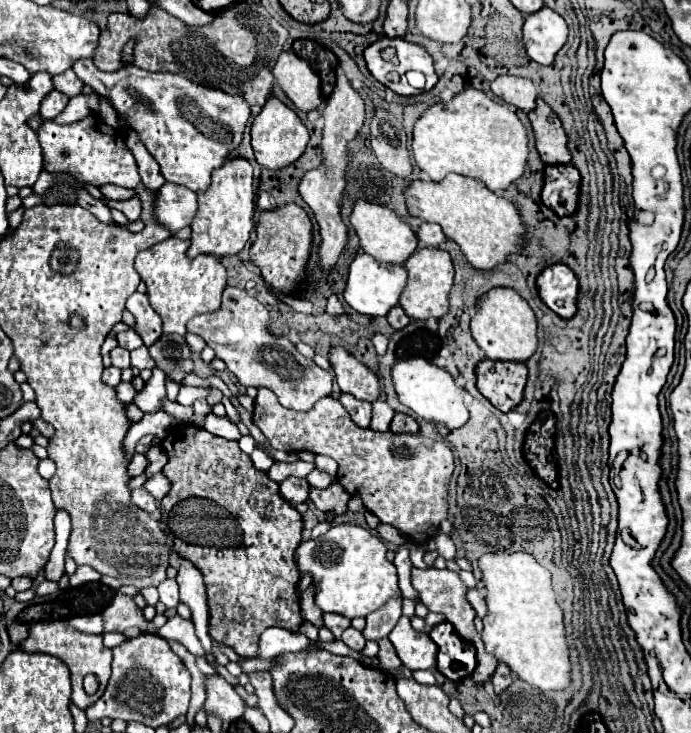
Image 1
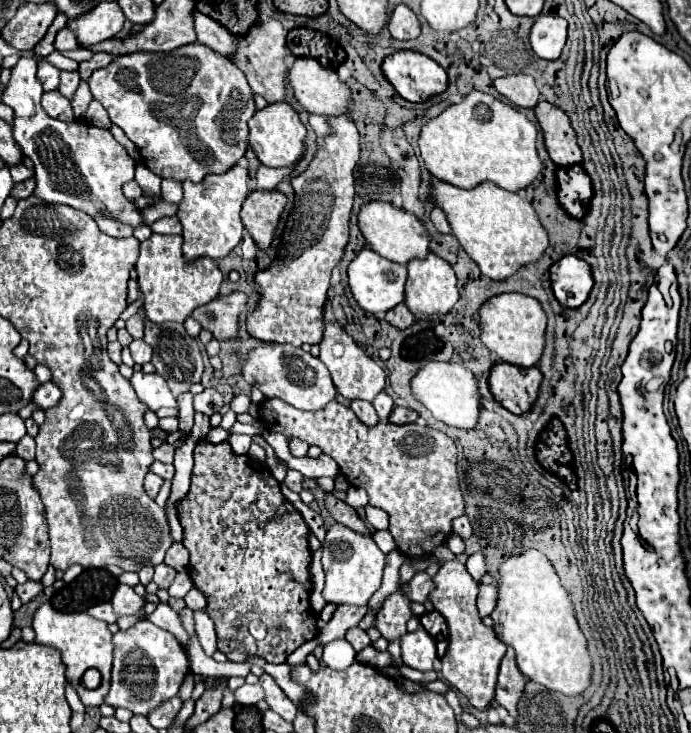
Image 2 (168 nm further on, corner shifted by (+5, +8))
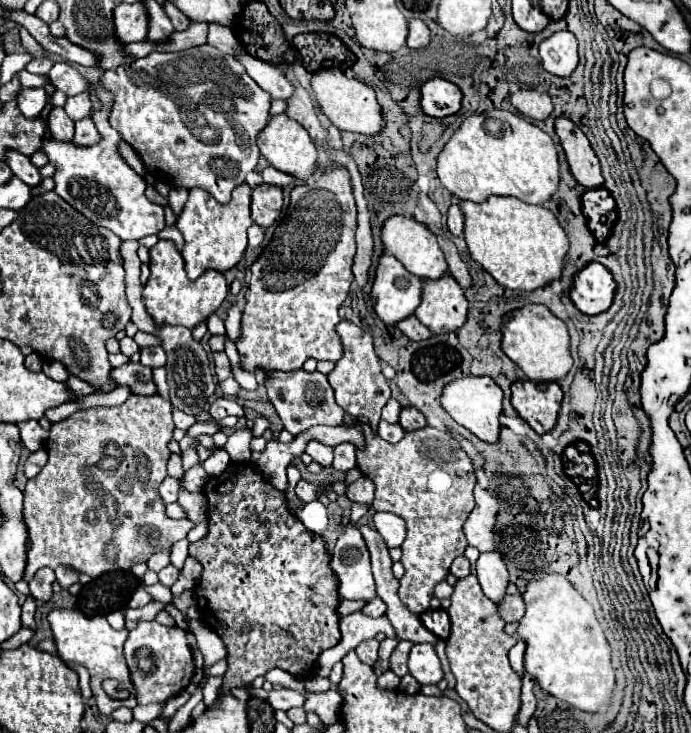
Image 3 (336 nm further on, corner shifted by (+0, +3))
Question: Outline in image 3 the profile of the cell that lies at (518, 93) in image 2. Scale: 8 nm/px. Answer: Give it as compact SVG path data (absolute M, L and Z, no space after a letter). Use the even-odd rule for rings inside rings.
M512 89L510 103L526 117L532 117L536 121L546 119L552 113L550 95L536 91L536 89Z

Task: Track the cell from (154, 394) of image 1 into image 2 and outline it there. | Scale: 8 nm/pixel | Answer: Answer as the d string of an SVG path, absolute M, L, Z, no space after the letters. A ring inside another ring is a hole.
M133 372L133 376L129 378L131 386L135 388L137 396L149 404L149 408L161 408L161 406L171 406L171 408L179 408L177 400L173 398L165 378L161 378L159 374L145 374L145 372Z

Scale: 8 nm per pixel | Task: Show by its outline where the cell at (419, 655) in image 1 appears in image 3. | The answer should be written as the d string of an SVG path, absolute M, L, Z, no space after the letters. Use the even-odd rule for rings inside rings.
M418 643L412 647L410 659L408 659L408 669L410 669L410 675L420 685L438 683L442 679L440 659L436 655L434 645L430 645L430 643Z

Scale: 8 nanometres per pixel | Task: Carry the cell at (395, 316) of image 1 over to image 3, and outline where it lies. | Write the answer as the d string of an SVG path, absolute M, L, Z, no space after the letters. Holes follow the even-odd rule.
M414 315L402 319L400 323L396 323L396 327L398 327L408 339L412 339L412 341L422 341L424 337L430 337L430 335L432 335Z

